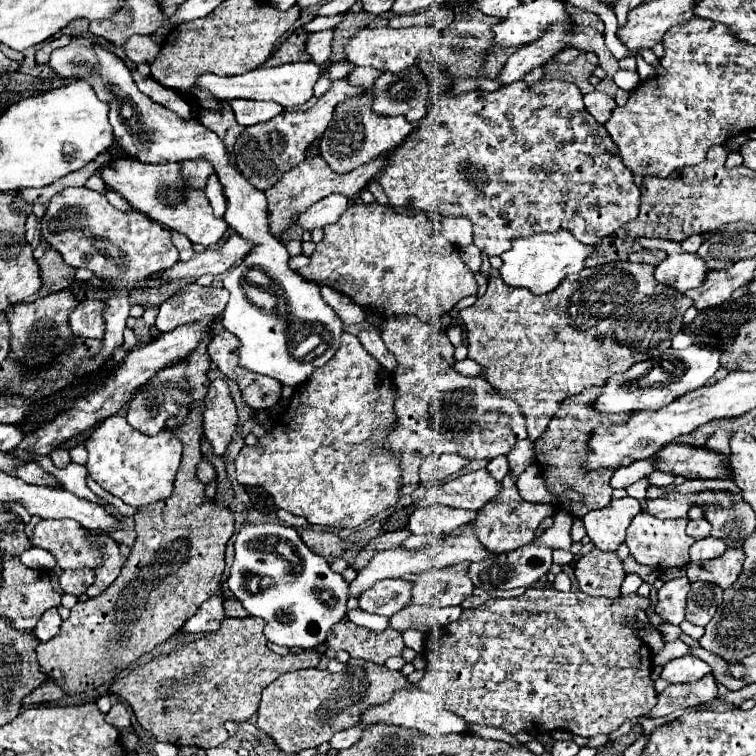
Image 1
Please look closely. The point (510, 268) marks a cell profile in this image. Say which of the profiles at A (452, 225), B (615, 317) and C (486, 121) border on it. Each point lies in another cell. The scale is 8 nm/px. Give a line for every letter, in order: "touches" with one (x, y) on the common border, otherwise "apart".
A: apart
B: touches (538, 294)
C: touches (550, 232)

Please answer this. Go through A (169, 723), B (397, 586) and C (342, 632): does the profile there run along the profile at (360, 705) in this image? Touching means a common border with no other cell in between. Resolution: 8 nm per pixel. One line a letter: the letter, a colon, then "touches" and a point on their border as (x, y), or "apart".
A: touches (268, 685)
B: apart
C: touches (369, 661)

